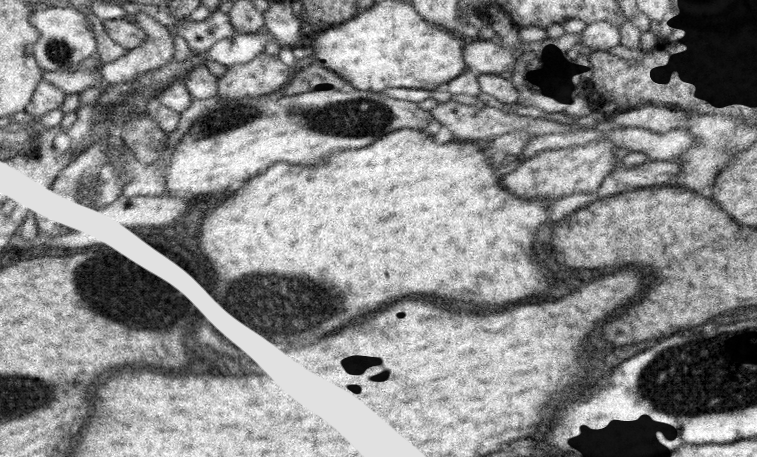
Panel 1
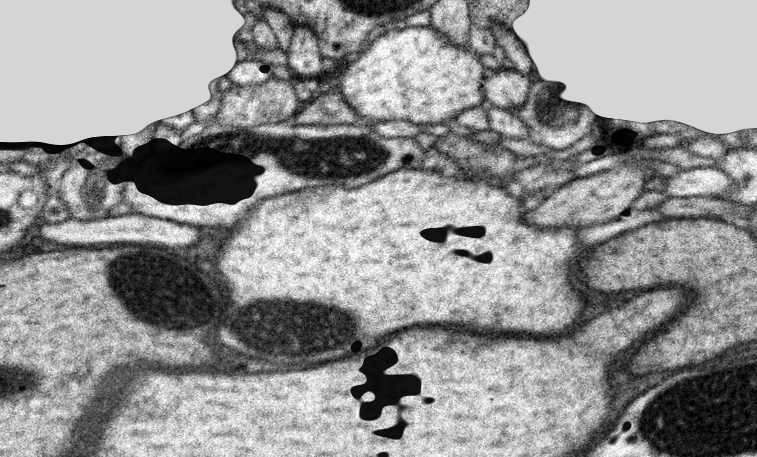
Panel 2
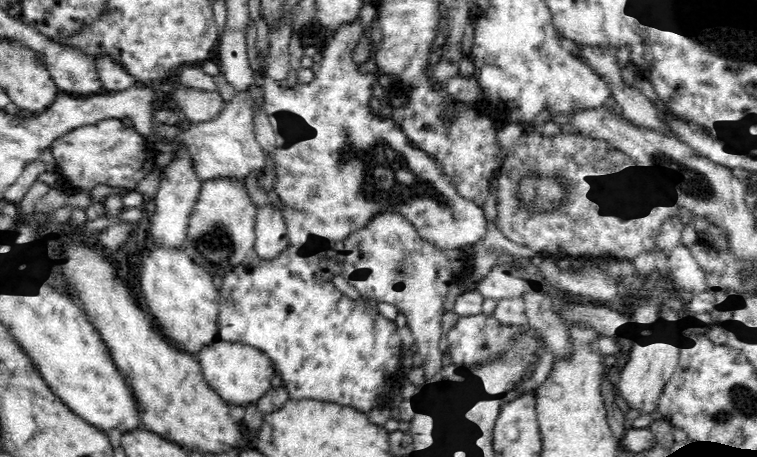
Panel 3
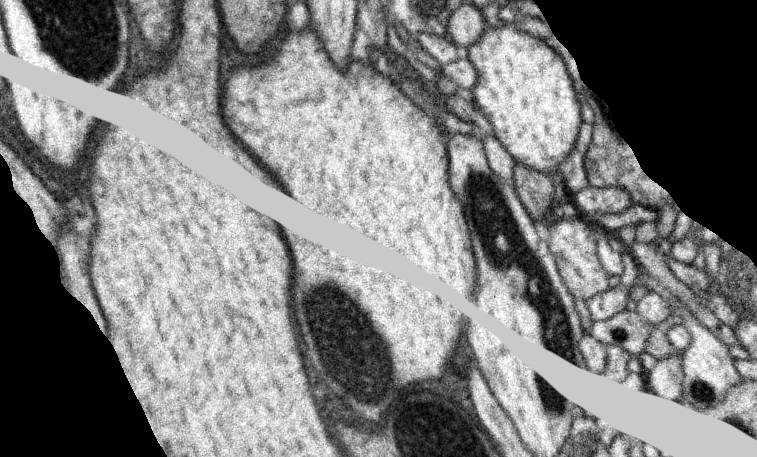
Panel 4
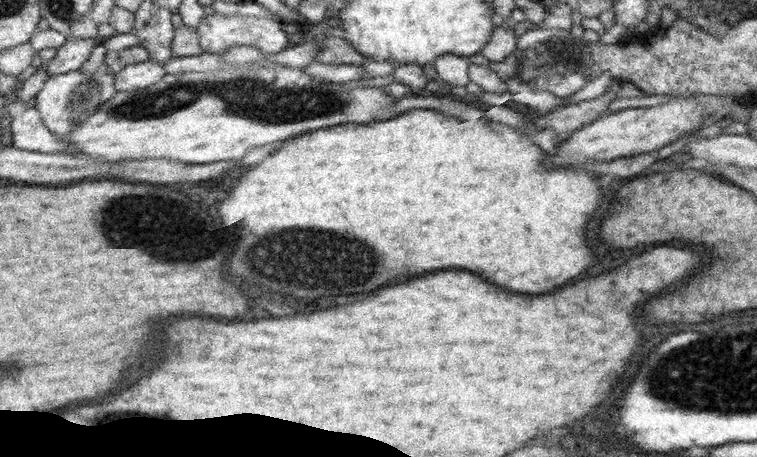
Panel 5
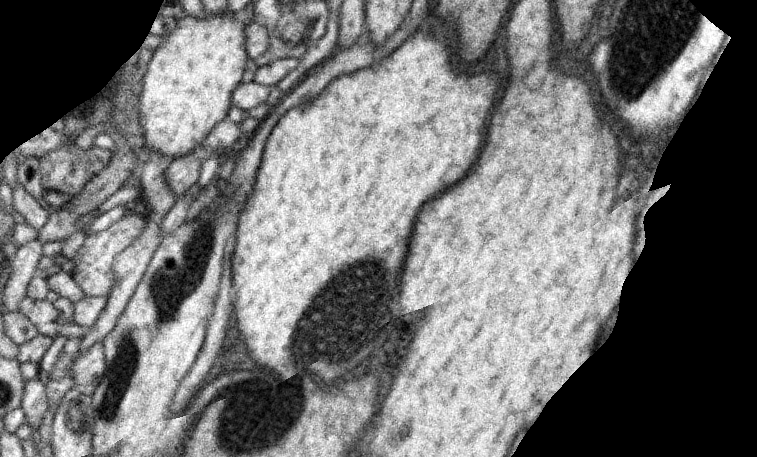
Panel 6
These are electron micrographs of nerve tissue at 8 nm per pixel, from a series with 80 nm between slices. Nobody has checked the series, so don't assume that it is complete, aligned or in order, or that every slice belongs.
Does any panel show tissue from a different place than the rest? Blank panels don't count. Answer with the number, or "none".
3

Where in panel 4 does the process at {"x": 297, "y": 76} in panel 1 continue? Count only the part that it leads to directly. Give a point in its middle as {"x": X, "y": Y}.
{"x": 535, "y": 191}

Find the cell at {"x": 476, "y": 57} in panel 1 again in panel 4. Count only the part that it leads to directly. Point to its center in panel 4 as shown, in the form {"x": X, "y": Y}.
{"x": 466, "y": 23}

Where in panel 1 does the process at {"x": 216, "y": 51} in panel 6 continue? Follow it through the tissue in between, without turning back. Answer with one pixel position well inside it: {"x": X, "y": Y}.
{"x": 391, "y": 47}

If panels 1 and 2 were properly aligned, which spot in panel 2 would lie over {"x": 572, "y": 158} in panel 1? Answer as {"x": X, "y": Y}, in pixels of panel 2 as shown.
{"x": 587, "y": 196}

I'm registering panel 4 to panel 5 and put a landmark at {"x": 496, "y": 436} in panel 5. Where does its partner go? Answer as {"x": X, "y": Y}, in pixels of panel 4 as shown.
{"x": 108, "y": 239}

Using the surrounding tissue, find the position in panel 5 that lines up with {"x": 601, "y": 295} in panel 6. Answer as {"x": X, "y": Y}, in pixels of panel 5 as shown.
{"x": 460, "y": 453}

